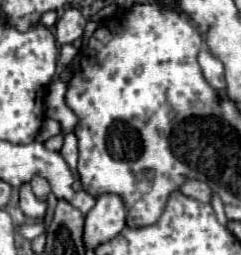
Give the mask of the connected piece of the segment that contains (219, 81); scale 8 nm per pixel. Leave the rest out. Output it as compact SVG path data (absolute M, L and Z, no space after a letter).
M203 49L199 53L199 65L201 65L201 71L205 75L205 79L219 91L219 93L225 93L225 79L223 79L223 63L207 49Z

